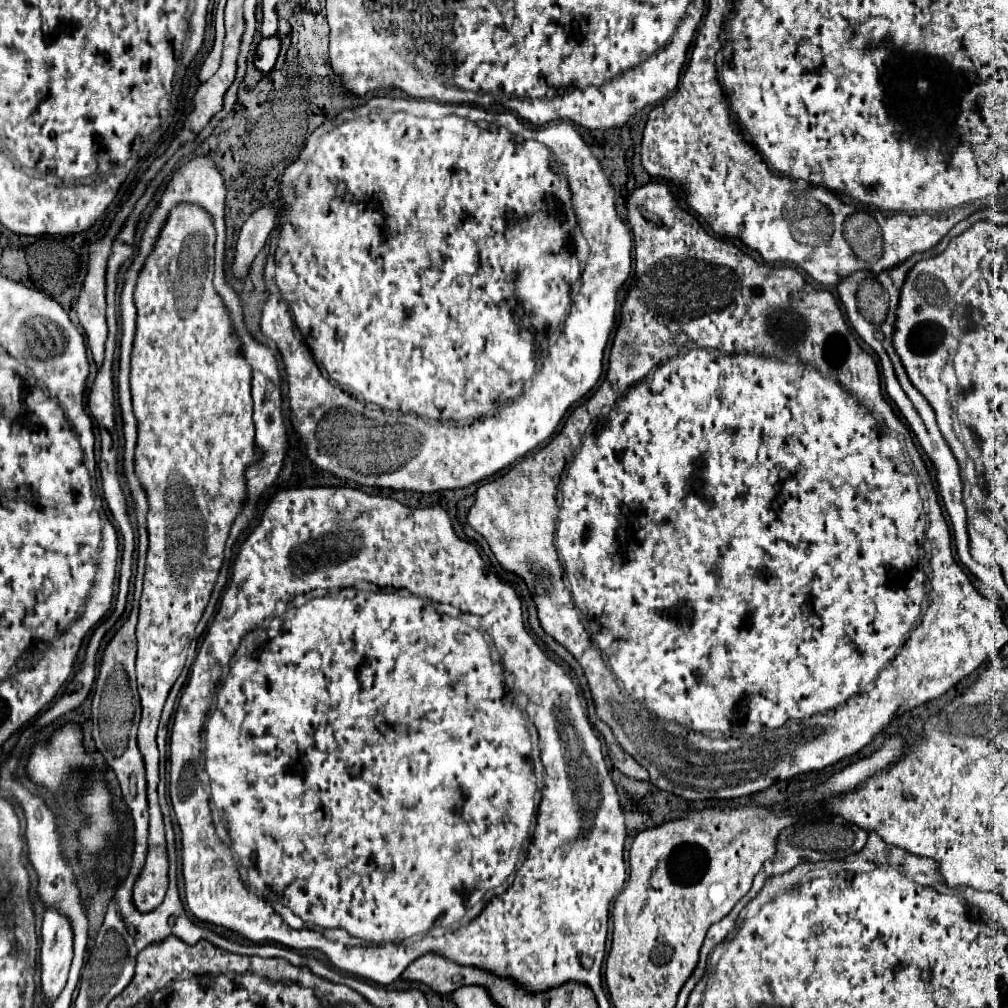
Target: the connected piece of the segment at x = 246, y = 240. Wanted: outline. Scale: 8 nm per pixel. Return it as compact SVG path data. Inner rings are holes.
M270 205L260 207L250 215L250 219L242 225L236 241L236 253L232 261L232 275L234 279L244 279L250 271L254 257L266 245L270 231L276 223L276 209Z

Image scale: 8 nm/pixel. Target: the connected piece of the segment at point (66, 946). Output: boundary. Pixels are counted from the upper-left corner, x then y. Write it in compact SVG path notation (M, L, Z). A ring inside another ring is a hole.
M46 907L42 923L40 963L42 963L42 993L48 1005L54 1003L54 999L66 985L72 961L72 945L74 945L72 941L74 933L68 917L54 907Z

